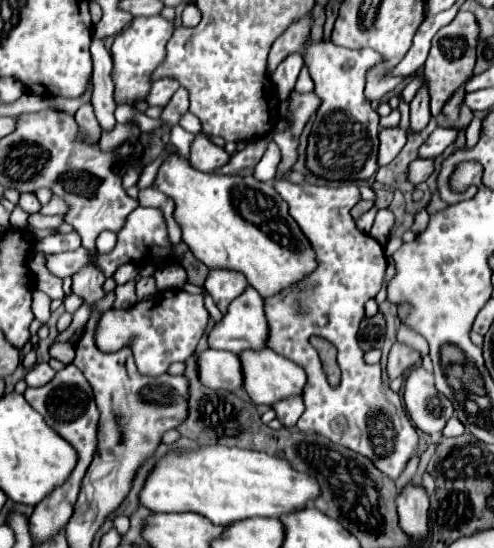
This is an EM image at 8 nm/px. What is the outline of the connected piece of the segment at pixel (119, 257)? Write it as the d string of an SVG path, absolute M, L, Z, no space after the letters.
M138 206L126 220L126 226L118 232L118 242L114 246L112 252L108 254L98 254L96 258L96 264L104 270L106 276L112 276L116 272L118 266L122 264L136 264L136 266L142 266L142 262L150 262L150 264L158 264L158 258L176 258L180 260L182 254L188 250L188 246L184 242L180 242L178 246L172 246L168 242L168 234L166 234L166 224L164 224L164 218L162 218L162 212L156 210L156 208L144 208L144 206Z

